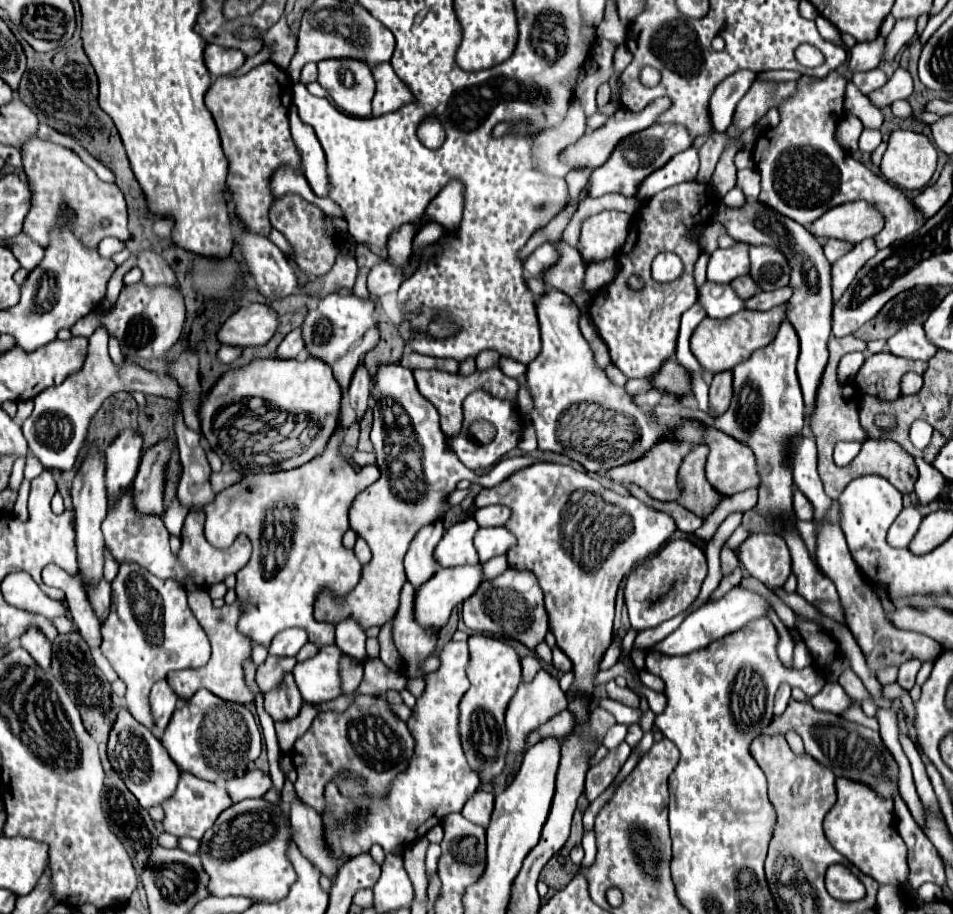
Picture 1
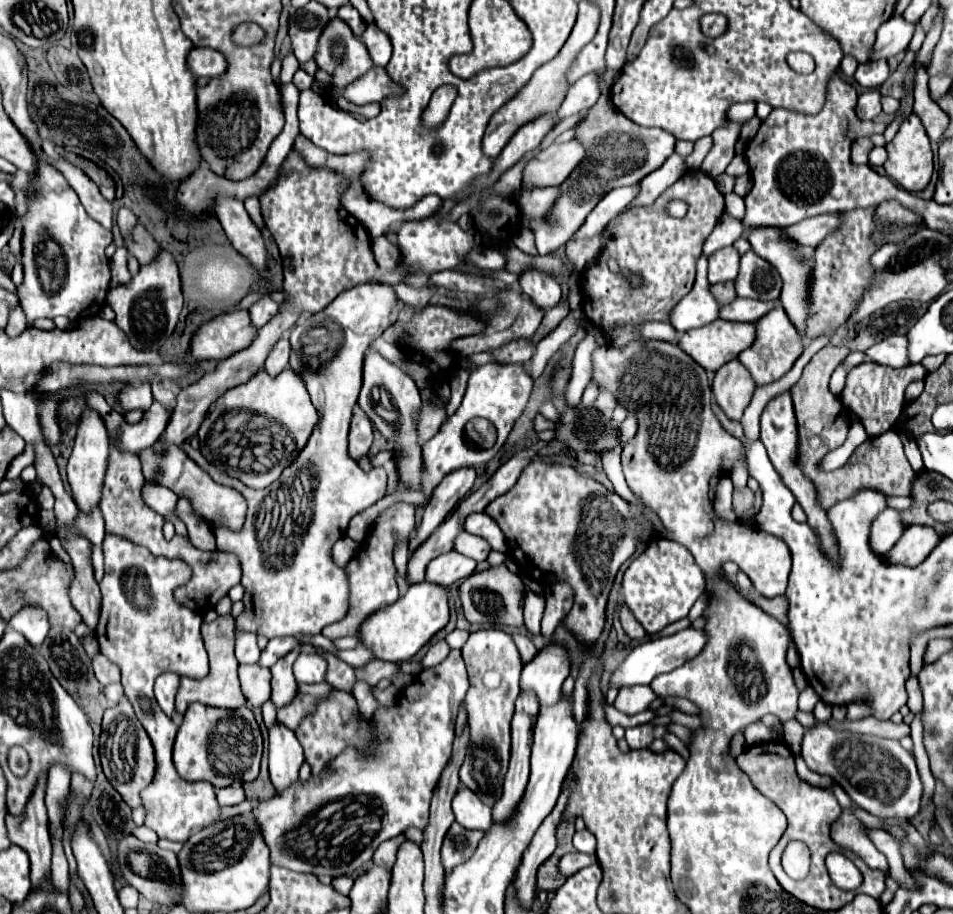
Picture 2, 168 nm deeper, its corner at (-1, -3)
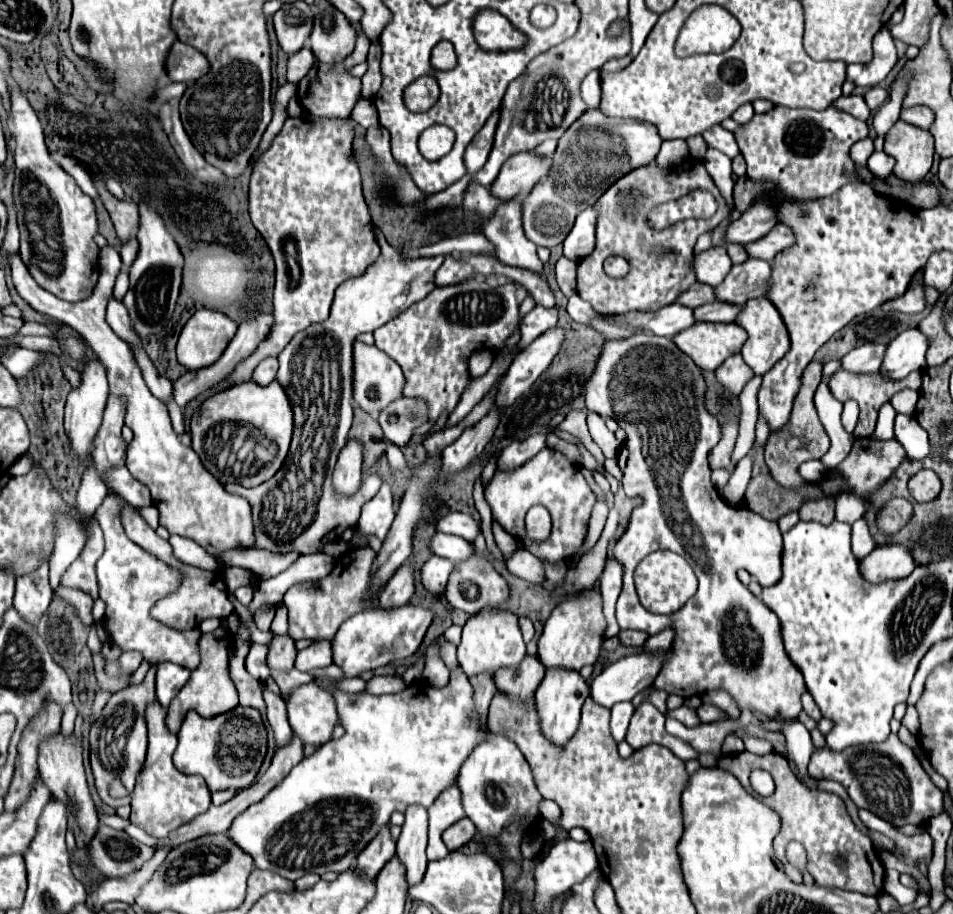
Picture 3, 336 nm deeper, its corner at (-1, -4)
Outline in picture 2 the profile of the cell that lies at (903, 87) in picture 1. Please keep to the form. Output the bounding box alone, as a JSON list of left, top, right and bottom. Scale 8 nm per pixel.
[857,91,881,119]

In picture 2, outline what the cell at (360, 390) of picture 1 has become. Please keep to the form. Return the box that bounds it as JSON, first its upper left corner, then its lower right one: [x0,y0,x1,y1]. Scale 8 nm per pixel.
[349,407,373,461]

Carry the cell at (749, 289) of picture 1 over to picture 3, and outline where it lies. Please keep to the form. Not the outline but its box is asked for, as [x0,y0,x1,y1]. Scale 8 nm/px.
[677,282,717,308]

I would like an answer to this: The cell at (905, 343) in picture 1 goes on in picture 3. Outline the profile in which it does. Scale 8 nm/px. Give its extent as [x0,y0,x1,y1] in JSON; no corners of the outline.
[841,344,887,374]

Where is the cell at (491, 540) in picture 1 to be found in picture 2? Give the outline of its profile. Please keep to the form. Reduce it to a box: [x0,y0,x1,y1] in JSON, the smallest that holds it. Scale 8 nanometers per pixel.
[455,533,491,561]

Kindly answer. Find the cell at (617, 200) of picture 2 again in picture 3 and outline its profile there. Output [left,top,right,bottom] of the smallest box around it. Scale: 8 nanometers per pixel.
[563,208,597,262]

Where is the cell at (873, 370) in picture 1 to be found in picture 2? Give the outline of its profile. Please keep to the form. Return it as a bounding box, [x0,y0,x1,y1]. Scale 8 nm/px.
[841,361,927,437]

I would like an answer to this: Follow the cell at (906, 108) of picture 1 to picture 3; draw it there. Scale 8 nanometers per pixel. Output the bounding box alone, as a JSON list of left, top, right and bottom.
[865,86,887,112]

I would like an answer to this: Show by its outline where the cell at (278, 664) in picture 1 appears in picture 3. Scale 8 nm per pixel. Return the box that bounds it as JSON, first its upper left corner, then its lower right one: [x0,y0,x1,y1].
[229,638,265,712]

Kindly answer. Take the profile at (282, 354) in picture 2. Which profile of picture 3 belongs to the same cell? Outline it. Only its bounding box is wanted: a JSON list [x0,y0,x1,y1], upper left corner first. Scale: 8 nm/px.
[253,358,279,386]

